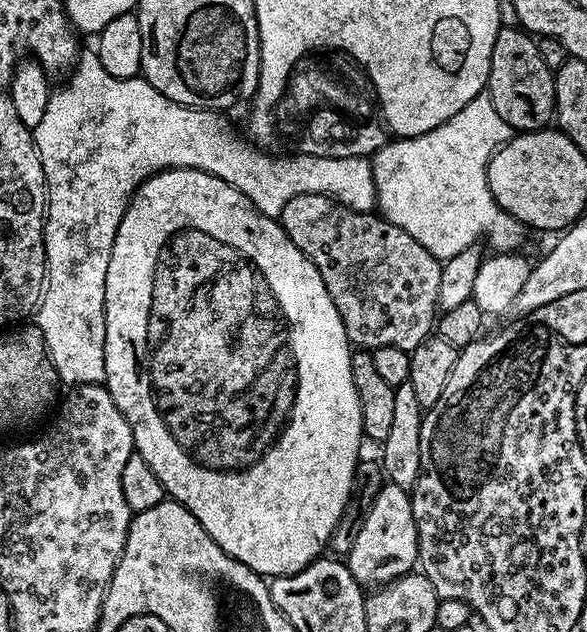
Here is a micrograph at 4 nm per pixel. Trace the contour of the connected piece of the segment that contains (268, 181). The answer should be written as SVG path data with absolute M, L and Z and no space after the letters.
M94 50L83 51L63 80L66 81L59 88L57 85L51 91L40 126L32 130L46 179L46 287L42 303L36 309L36 323L44 334L48 354L63 385L102 384L105 381L104 290L108 258L130 199L149 176L169 168L204 170L216 178L224 178L228 186L236 186L240 194L254 203L256 210L275 218L281 217L284 206L288 206L292 198L304 193L324 193L357 212L371 211L375 207L375 182L371 161L367 157L320 158L319 155L301 152L295 153L291 159L269 156L258 149L261 147L257 143L241 140L237 130L222 117L225 115L217 111L189 108L172 102L172 98L160 94L160 90L156 90L156 86L149 84L145 78L112 78L112 74L100 66Z

